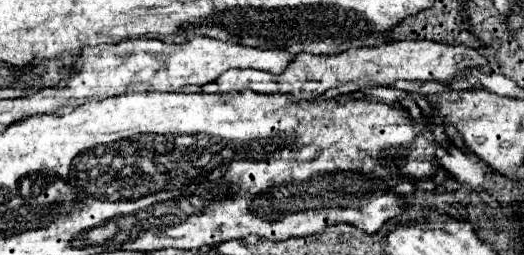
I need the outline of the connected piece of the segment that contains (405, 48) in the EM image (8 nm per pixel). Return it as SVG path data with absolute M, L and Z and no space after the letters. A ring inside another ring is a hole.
M407 40L407 42L387 42L371 48L351 48L339 54L307 54L301 52L291 60L281 74L265 70L227 70L217 80L217 94L227 96L243 90L253 90L257 94L291 94L295 100L317 100L325 90L339 88L347 82L369 80L373 84L393 84L397 80L451 80L467 68L477 68L487 64L487 60L473 48L467 46L447 46L437 42Z

